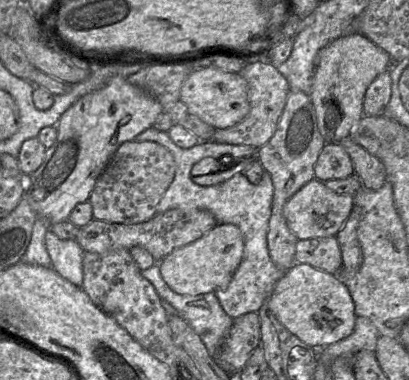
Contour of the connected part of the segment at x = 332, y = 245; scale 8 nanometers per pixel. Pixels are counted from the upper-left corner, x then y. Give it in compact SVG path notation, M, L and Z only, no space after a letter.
M336 236L297 240L295 262L337 274L342 268L342 257Z

